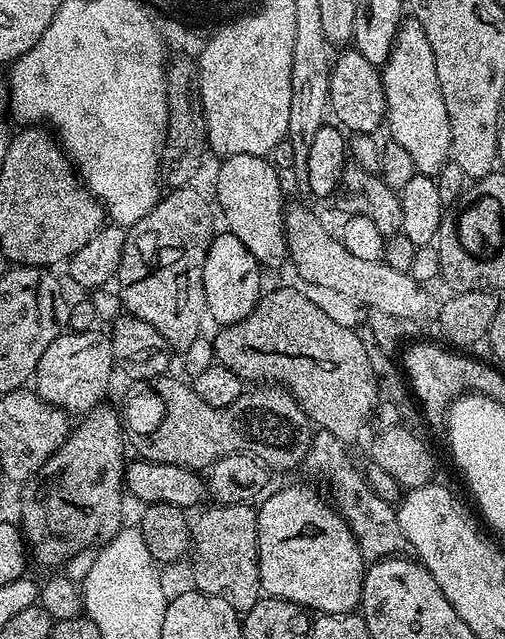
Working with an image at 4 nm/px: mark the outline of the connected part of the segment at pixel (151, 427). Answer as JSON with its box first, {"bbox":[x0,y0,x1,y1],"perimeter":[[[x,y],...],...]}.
{"bbox":[119,378,314,472],"perimeter":[[[158,378],[134,383],[133,389],[125,396],[125,405],[120,405],[119,415],[123,421],[123,431],[132,451],[134,448],[140,459],[205,470],[223,456],[243,452],[246,456],[254,456],[270,470],[278,468],[285,472],[288,468],[300,469],[304,465],[305,456],[313,441],[314,429],[299,402],[295,402],[287,389],[280,386],[253,386],[250,387],[253,388],[250,392],[249,389],[242,391],[241,396],[231,402],[231,406],[216,408],[207,406],[207,402],[195,395],[186,381],[184,384],[181,380],[169,379]]]}

